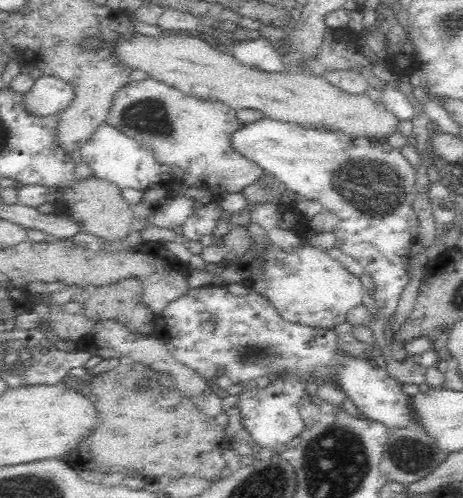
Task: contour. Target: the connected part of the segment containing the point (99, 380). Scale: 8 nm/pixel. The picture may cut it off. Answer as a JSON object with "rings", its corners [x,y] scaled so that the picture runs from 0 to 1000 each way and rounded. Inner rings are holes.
{"rings":[[[263,725],[248,739],[231,747],[220,747],[220,751],[212,751],[201,759],[197,773],[181,773],[179,769],[166,771],[166,779],[177,785],[201,807],[207,821],[212,821],[212,829],[216,829],[216,851],[212,851],[212,859],[203,863],[203,871],[194,871],[188,880],[181,880],[177,888],[171,890],[171,900],[162,916],[173,916],[173,920],[160,920],[164,934],[177,948],[201,948],[201,950],[227,950],[235,952],[242,948],[263,950],[268,958],[289,958],[302,960],[317,968],[326,968],[343,956],[356,954],[365,958],[395,958],[402,954],[415,954],[441,964],[449,964],[454,968],[462,968],[473,962],[477,944],[492,938],[492,922],[484,918],[484,908],[488,900],[495,896],[492,886],[495,878],[488,873],[488,865],[484,865],[486,857],[471,851],[460,835],[451,831],[441,831],[432,821],[423,819],[415,801],[402,793],[402,789],[389,781],[384,775],[376,779],[356,779],[346,773],[341,765],[343,747],[324,737],[324,733],[315,729],[305,729],[298,725],[285,727],[279,731],[276,727]],[[307,753],[320,753],[326,763],[333,767],[328,781],[320,783],[320,787],[311,787],[311,791],[289,791],[283,785],[283,775],[287,767]]]}

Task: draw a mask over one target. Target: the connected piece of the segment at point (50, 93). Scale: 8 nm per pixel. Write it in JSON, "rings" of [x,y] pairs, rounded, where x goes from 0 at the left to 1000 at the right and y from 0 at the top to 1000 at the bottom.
{"rings":[[[93,149],[58,197],[63,217],[86,231],[132,225],[166,197],[162,173],[121,151]]]}

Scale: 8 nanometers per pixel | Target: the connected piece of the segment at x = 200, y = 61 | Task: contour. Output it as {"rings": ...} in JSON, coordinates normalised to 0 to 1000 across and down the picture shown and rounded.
{"rings":[[[382,66],[307,72],[257,88],[253,112],[289,139],[320,147],[324,157],[348,161],[400,189],[471,201],[512,221],[562,221],[598,243],[678,253],[691,261],[819,285],[864,265],[864,235],[838,221],[821,199],[808,201],[788,187],[747,187],[700,167],[689,153],[648,143],[600,147],[540,137],[501,112],[471,104],[441,84],[434,70],[421,76]]]}

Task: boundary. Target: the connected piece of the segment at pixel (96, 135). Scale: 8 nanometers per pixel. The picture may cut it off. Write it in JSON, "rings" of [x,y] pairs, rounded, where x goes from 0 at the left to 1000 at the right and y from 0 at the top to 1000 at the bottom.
{"rings":[[[220,247],[188,279],[181,279],[171,289],[171,305],[179,325],[210,357],[233,359],[266,380],[292,378],[307,384],[365,371],[371,359],[363,335],[337,323],[328,307],[311,301],[298,285],[248,253],[238,253],[238,247]]]}

